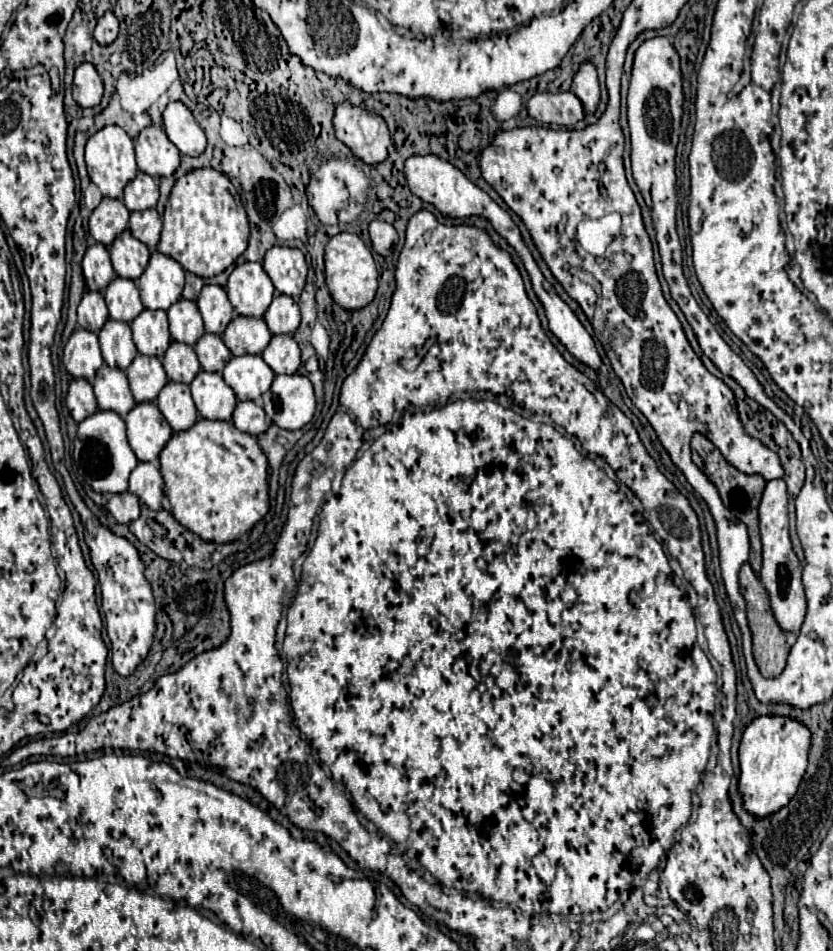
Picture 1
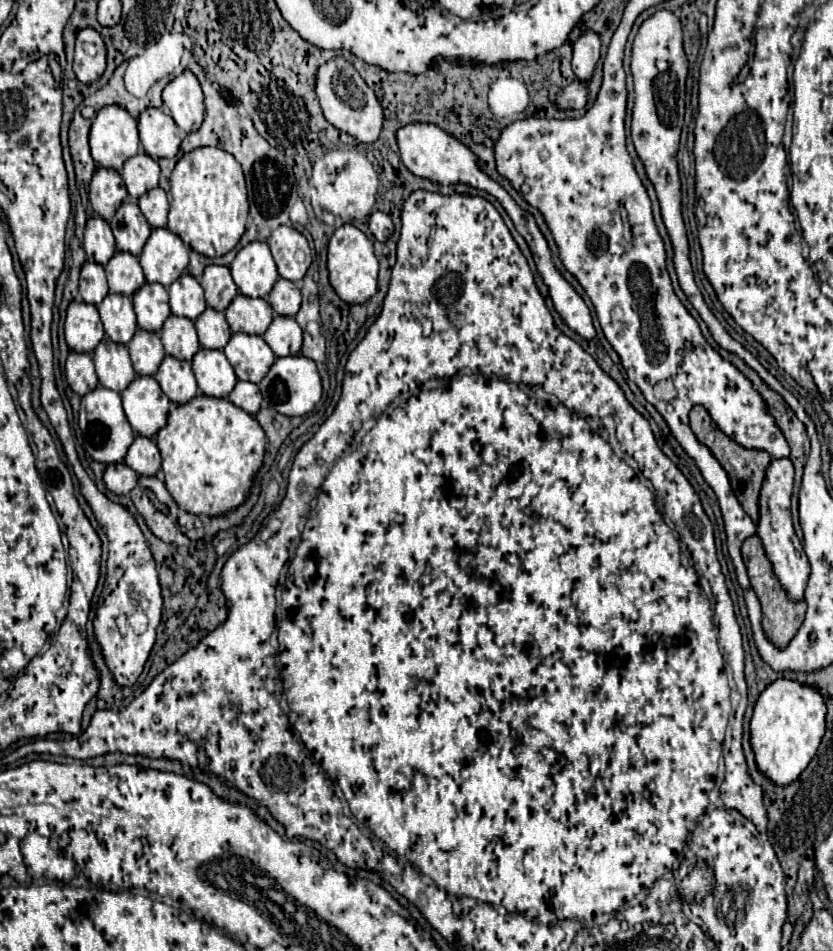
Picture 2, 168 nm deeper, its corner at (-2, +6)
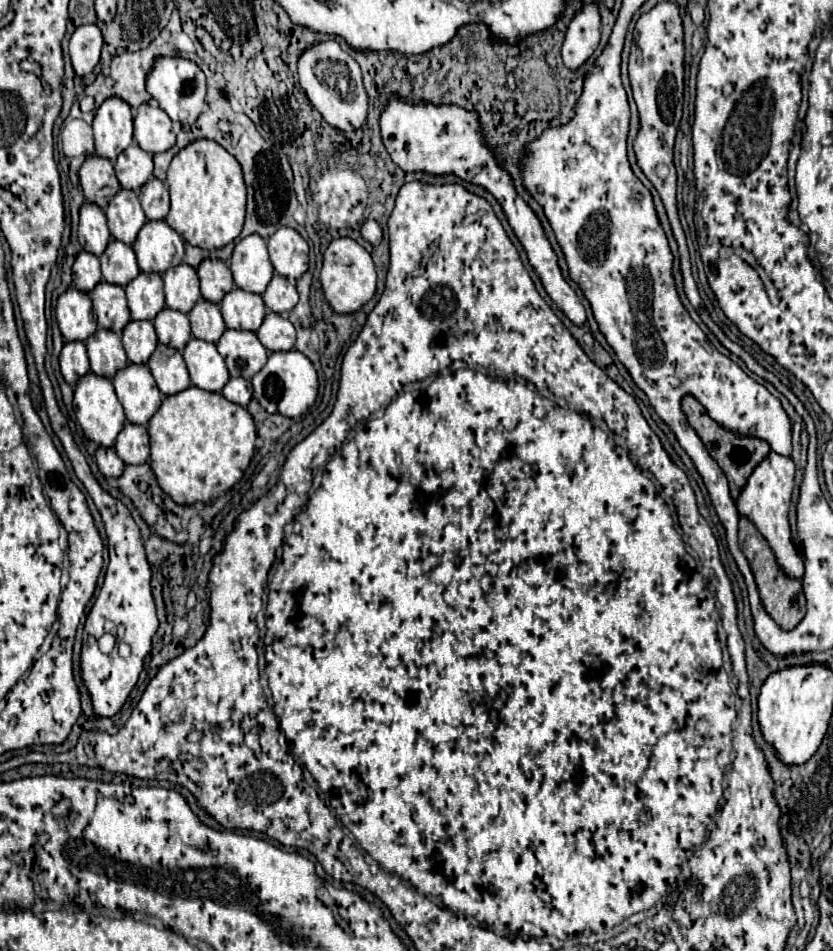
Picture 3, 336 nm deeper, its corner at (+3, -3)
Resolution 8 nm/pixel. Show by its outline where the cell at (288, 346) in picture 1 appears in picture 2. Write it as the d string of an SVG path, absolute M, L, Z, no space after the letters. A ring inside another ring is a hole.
M276 315L262 339L268 343L276 357L298 355L302 349L302 329L294 321L294 317Z

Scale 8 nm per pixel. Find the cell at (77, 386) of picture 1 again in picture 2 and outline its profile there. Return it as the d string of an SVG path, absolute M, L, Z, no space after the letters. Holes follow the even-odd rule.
M70 351L68 361L66 361L66 381L70 389L80 397L92 391L92 387L98 387L98 377L94 371L92 357Z

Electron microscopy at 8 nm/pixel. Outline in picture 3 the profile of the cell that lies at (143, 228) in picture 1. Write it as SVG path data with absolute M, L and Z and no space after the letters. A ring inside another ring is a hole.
M151 176L147 184L143 184L143 188L139 190L139 200L147 220L163 220L169 212L169 190L165 182L155 176Z

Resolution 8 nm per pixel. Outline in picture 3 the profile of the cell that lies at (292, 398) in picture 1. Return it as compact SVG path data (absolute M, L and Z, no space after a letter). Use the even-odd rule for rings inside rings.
M299 350L273 352L267 364L251 378L253 398L271 414L283 414L289 418L301 416L317 398L317 372L311 360Z

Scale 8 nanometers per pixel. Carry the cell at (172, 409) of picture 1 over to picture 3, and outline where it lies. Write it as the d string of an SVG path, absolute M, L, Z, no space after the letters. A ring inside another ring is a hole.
M157 344L155 352L151 354L151 360L147 362L159 390L169 396L169 394L177 394L185 388L191 386L183 356L179 350L165 346L165 344Z

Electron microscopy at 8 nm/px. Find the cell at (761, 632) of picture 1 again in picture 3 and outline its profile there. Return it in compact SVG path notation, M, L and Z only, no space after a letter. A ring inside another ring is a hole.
M741 516L741 520L739 520L739 546L741 546L741 550L745 552L745 556L747 556L749 564L751 564L751 570L753 570L755 582L757 582L757 586L759 586L759 594L761 594L763 606L765 606L765 610L769 612L769 616L771 616L781 628L785 628L785 630L795 628L795 626L803 620L803 616L805 616L805 594L803 594L801 580L789 578L789 576L779 568L771 546L769 546L767 540L761 536L761 532L755 528L755 524L751 524L751 520L747 520L745 516Z

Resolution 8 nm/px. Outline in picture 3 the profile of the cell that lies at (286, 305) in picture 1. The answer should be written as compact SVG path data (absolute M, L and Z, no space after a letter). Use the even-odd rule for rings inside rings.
M275 274L275 276L271 278L267 290L263 292L263 302L265 302L265 306L267 306L271 312L287 314L287 312L299 302L295 284L289 282L285 276Z

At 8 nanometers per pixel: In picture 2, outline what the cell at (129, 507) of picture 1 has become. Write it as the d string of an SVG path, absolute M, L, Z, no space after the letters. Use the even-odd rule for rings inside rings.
M124 463L108 465L108 469L104 471L104 483L106 483L108 491L122 497L122 495L130 495L132 487L136 487L138 475Z

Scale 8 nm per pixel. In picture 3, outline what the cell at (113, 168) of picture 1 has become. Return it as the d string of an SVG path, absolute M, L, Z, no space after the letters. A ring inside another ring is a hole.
M109 96L93 118L95 154L115 160L133 142L133 114L131 106L117 96Z

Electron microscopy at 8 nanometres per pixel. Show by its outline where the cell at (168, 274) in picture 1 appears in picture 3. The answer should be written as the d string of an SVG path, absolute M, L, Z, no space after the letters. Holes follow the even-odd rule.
M149 220L139 230L133 250L143 272L163 274L183 262L183 244L185 240L165 220Z

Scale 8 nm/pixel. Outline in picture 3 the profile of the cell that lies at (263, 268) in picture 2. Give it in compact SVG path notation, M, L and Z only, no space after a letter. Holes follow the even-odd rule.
M245 236L235 244L229 268L239 288L263 294L273 276L273 264L267 254L267 242L261 236Z

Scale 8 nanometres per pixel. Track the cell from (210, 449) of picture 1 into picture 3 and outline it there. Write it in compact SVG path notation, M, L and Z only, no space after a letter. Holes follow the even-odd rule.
M189 386L175 396L165 396L159 410L149 420L147 430L151 436L149 464L163 492L167 492L177 504L209 504L213 498L225 494L241 480L255 454L257 432L253 416L243 406L225 400L221 392L203 392L195 386Z

